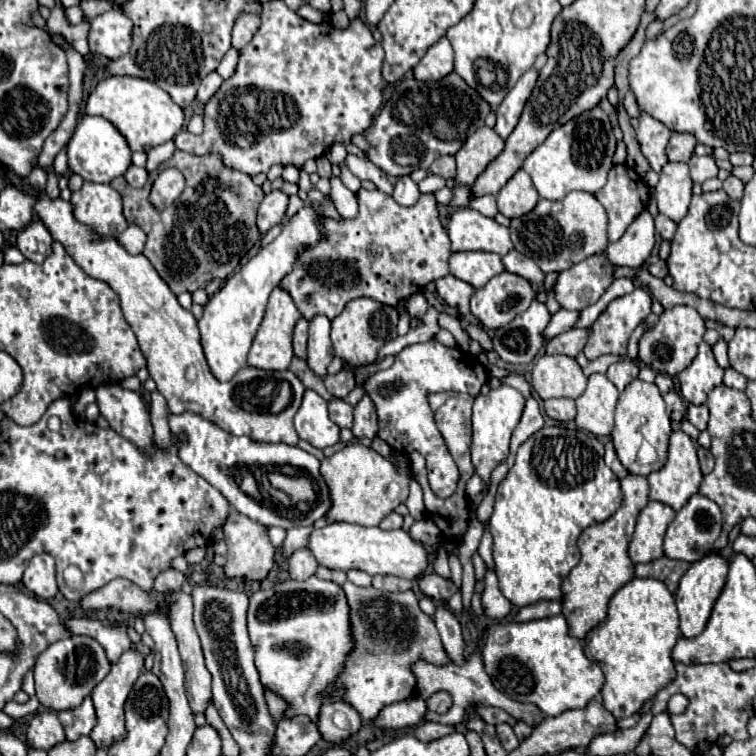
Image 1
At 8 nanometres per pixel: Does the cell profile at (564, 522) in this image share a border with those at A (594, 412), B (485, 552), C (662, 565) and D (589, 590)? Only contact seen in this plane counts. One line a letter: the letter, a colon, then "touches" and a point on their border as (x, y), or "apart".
A: touches (590, 432)
B: touches (492, 544)
C: apart
D: touches (581, 533)

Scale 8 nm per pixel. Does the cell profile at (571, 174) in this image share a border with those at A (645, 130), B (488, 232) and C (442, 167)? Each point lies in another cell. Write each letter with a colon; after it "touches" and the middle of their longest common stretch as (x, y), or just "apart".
A: apart
B: apart
C: apart

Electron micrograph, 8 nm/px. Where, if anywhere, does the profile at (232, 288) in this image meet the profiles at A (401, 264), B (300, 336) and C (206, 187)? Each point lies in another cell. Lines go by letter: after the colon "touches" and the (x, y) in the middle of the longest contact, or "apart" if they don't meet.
A: touches (305, 250)
B: apart
C: touches (233, 271)

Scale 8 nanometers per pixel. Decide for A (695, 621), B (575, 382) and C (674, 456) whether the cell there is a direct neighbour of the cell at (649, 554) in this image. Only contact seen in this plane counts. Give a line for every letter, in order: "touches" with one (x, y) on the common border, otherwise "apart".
A: apart
B: apart
C: touches (664, 503)

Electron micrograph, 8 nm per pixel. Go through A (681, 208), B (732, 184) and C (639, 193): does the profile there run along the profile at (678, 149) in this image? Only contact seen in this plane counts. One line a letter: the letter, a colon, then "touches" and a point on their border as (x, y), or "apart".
A: touches (677, 161)
B: apart
C: apart

